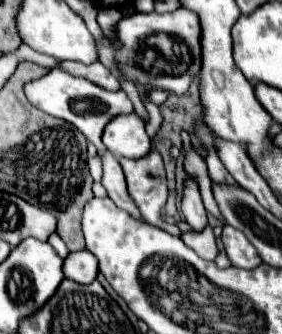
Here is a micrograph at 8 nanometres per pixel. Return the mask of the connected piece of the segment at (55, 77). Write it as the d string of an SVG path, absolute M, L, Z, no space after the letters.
M55 68L49 74L45 74L43 78L29 82L25 86L25 94L35 108L39 108L51 116L57 116L61 120L67 120L69 124L79 128L88 141L97 147L97 154L87 161L87 168L89 168L93 180L99 182L103 176L101 156L107 150L102 142L103 126L105 126L105 122L111 122L111 118L117 114L131 114L133 112L133 104L127 98L127 94L123 90L109 92L109 90L105 90L85 78L71 76L69 72L65 72L61 68Z

